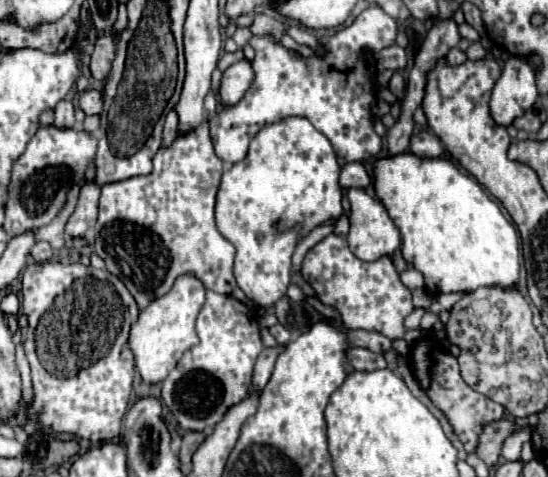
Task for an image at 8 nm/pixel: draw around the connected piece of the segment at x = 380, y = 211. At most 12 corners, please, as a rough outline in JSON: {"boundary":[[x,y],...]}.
{"boundary":[[351,188],[347,242],[361,260],[391,256],[401,234],[379,200]]}

